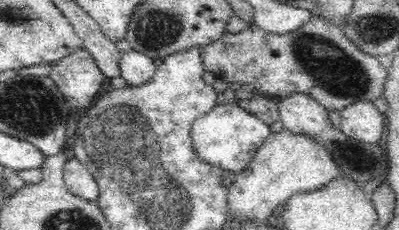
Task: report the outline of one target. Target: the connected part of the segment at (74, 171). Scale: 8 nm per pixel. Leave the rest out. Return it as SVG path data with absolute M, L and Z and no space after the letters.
M75 156L66 160L63 167L64 182L68 190L80 198L96 201L98 185L94 177L89 174L89 170Z

